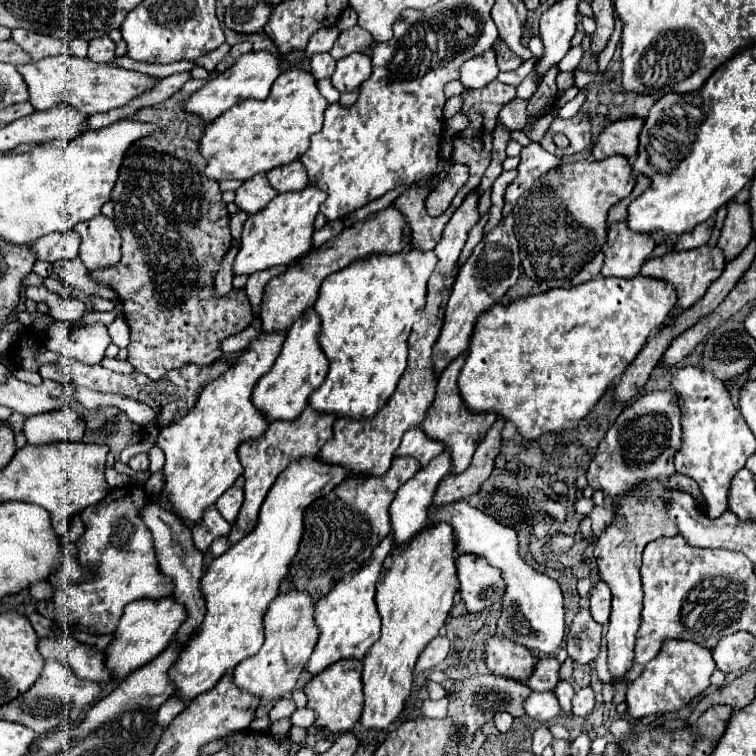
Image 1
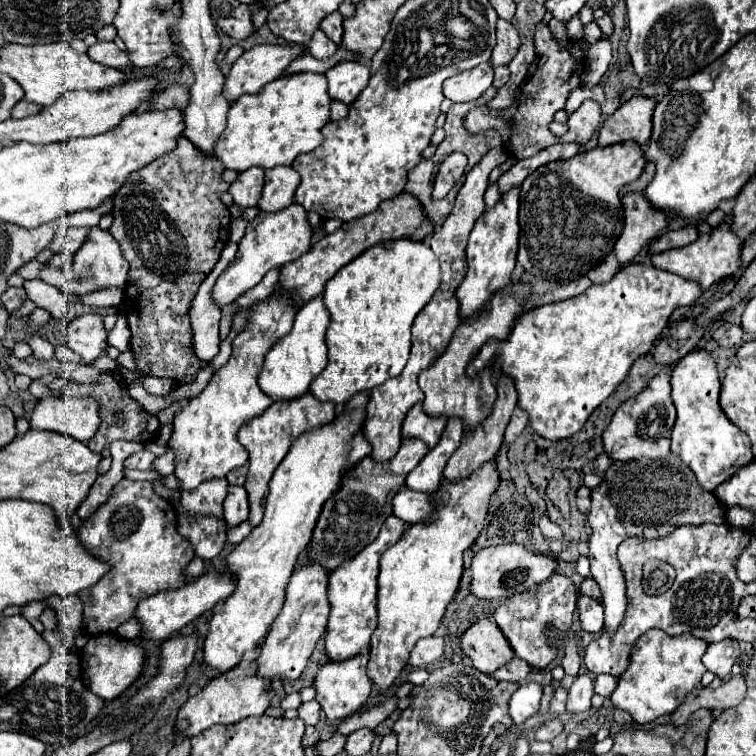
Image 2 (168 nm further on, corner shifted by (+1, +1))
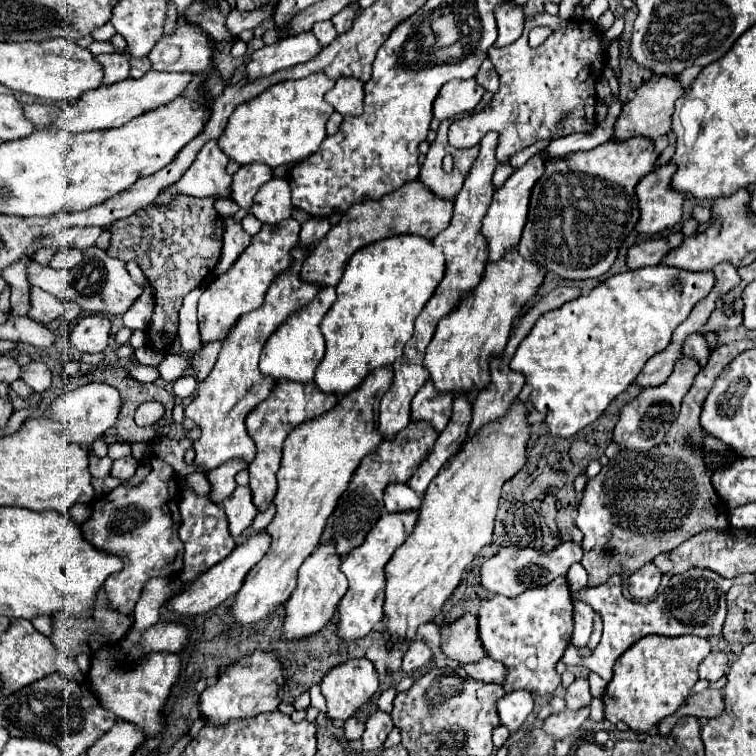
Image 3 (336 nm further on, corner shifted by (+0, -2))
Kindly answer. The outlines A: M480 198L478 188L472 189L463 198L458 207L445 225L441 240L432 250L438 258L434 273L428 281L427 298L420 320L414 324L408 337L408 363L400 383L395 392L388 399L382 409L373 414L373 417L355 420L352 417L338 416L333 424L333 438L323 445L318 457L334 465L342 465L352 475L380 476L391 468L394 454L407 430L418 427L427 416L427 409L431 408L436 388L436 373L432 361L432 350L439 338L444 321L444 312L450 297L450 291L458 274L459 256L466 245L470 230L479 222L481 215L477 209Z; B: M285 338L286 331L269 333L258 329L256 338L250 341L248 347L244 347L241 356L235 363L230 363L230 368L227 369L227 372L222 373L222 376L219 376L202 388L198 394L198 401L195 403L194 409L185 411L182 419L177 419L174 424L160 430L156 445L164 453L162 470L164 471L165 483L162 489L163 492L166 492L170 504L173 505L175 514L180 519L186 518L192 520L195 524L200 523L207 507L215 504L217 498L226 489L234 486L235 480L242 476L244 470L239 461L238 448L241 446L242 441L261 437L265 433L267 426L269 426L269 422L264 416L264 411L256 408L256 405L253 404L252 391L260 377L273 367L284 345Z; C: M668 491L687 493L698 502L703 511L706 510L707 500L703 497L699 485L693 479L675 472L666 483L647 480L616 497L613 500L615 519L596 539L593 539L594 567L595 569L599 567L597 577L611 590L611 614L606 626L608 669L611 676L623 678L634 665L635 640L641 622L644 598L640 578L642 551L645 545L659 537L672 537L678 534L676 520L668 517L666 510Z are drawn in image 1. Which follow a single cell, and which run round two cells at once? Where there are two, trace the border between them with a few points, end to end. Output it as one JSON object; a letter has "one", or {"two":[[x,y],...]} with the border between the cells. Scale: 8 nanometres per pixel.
{"A":"one","B":"one","C":"one"}

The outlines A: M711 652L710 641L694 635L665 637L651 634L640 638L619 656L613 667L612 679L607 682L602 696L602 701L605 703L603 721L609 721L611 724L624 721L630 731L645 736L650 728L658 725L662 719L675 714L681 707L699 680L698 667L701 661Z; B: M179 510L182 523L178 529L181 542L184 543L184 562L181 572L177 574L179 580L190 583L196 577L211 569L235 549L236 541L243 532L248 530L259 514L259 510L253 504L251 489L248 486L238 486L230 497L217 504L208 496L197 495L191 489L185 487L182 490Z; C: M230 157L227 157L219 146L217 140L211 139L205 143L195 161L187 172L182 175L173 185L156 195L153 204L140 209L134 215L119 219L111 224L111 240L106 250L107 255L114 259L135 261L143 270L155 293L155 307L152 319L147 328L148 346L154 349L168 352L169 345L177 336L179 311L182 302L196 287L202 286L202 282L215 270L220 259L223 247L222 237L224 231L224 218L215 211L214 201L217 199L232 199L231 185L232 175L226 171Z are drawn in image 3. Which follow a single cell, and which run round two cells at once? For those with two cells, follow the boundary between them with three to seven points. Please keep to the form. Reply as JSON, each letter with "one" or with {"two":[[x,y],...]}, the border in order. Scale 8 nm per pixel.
{"A":"one","B":{"two":[[222,504],[228,530],[234,537]]},"C":{"two":[[215,200],[210,196],[177,194],[169,204],[161,206],[153,204]]}}

